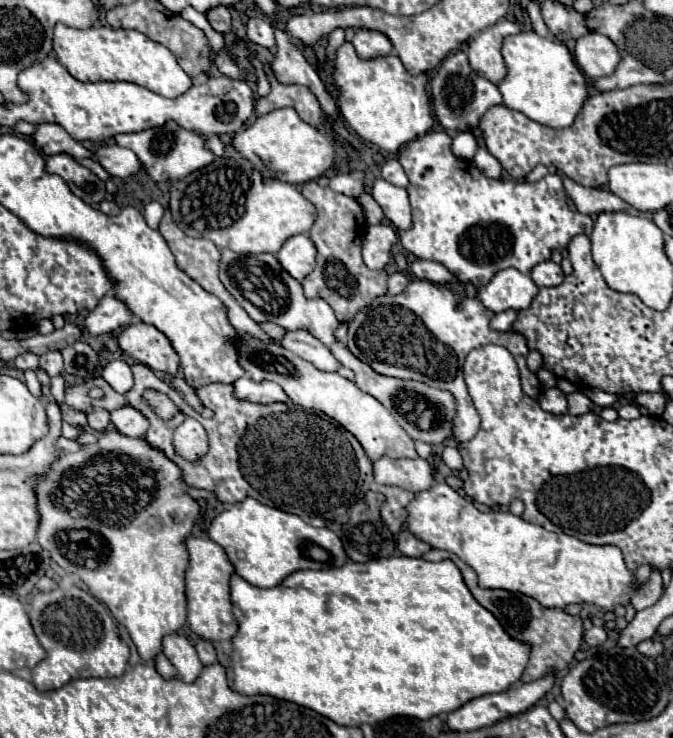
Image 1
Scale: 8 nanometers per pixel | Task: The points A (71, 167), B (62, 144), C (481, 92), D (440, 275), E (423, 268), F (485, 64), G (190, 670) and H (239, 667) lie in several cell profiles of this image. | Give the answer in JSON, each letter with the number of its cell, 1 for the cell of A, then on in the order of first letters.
{"A":1,"B":2,"C":3,"D":4,"E":4,"F":5,"G":6,"H":7}

